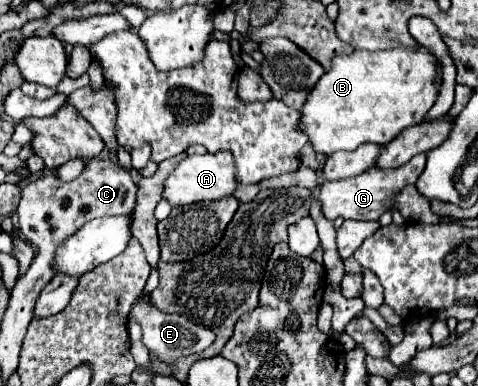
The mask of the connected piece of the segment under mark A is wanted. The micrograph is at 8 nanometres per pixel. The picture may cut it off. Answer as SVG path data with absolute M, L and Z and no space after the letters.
M231 152L203 154L203 156L187 156L179 166L163 182L163 198L171 206L185 206L203 200L219 200L223 196L231 196L235 190L235 164L231 160Z

